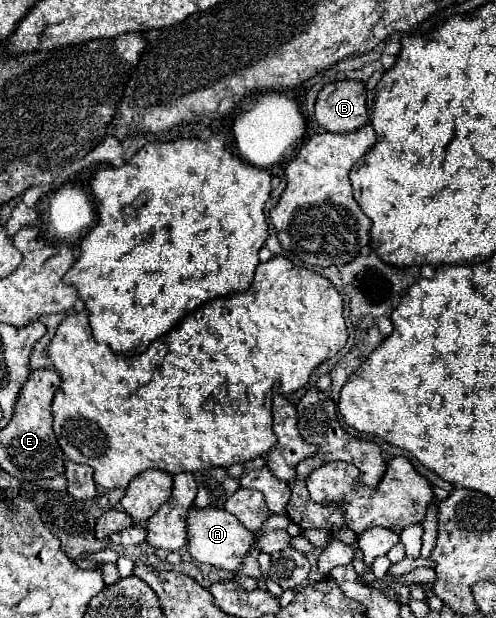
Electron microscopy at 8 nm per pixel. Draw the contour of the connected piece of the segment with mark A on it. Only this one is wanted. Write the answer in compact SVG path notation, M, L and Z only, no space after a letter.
M191 506L185 522L187 522L187 546L193 560L215 566L215 568L223 568L229 572L239 570L245 554L249 552L253 544L253 532L249 532L247 528L241 528L241 522L237 522L233 514L221 508Z

